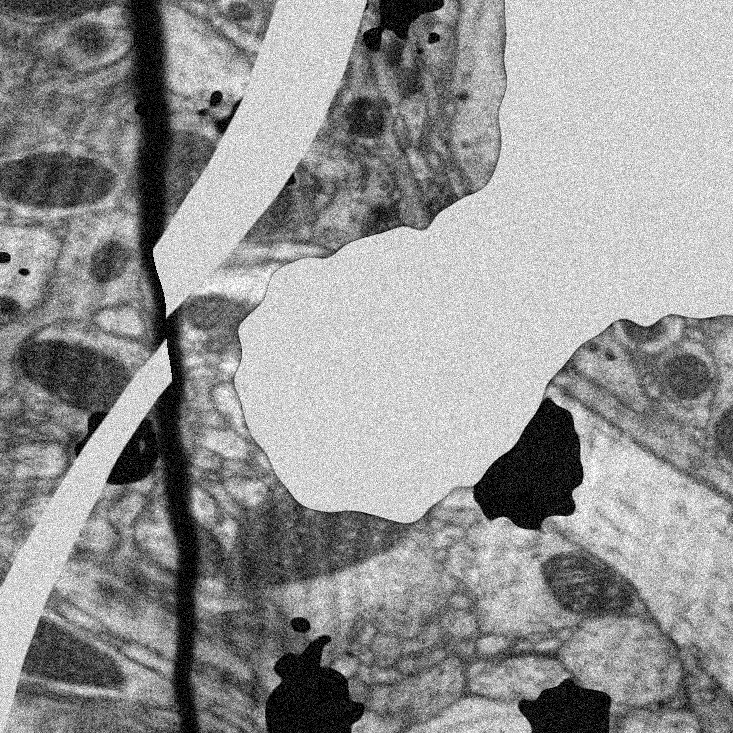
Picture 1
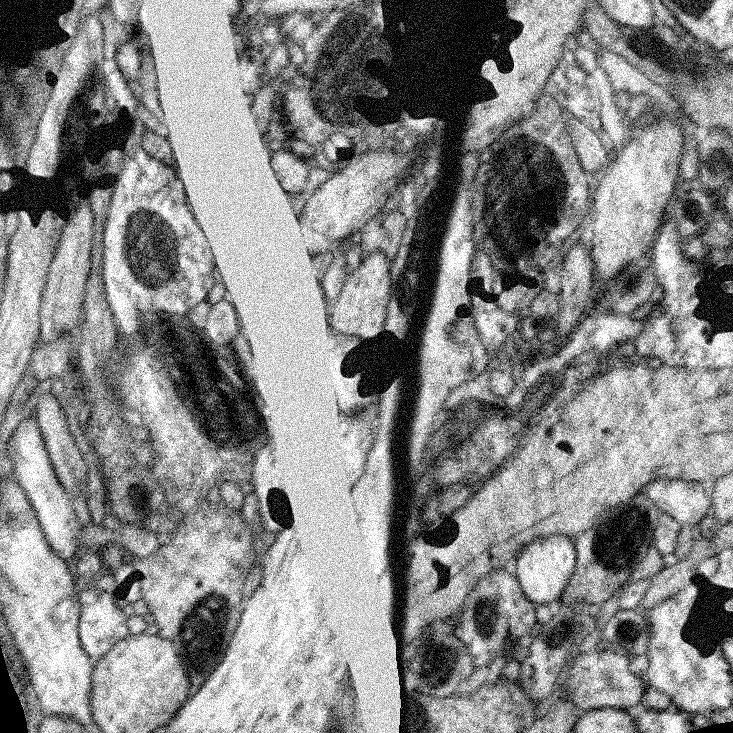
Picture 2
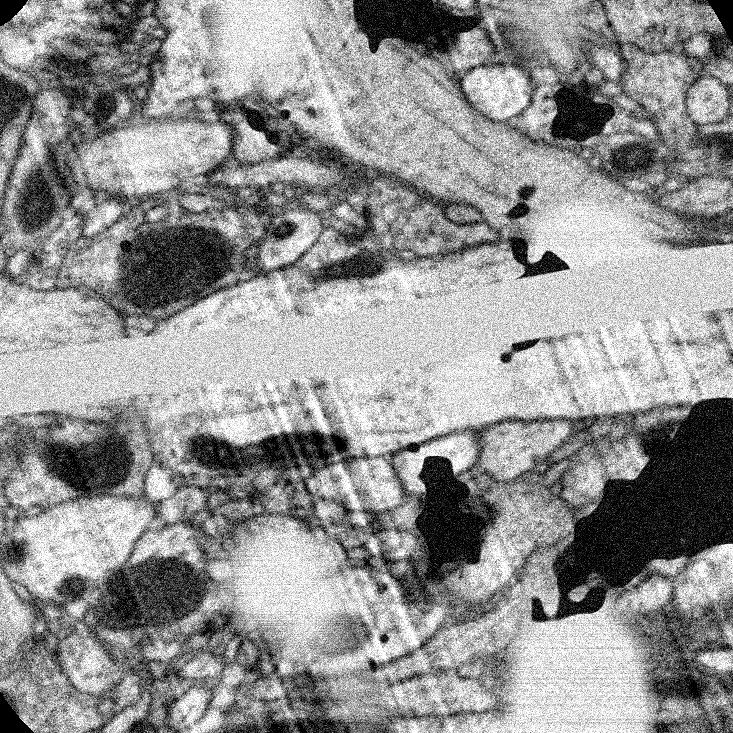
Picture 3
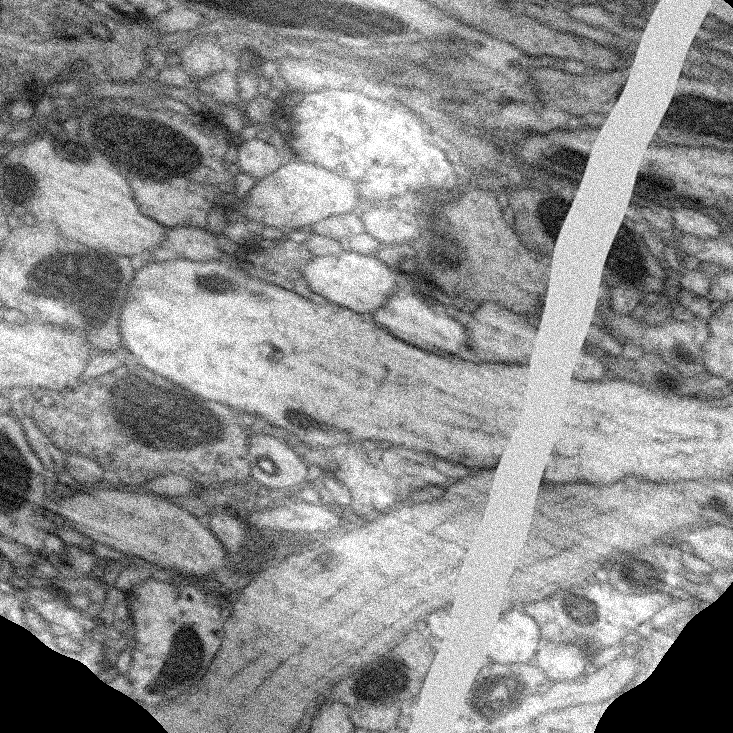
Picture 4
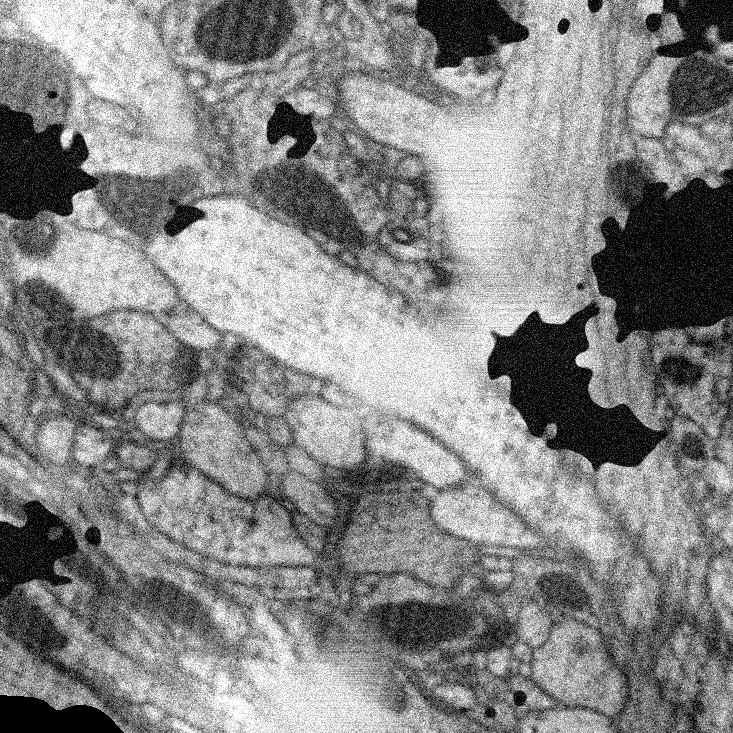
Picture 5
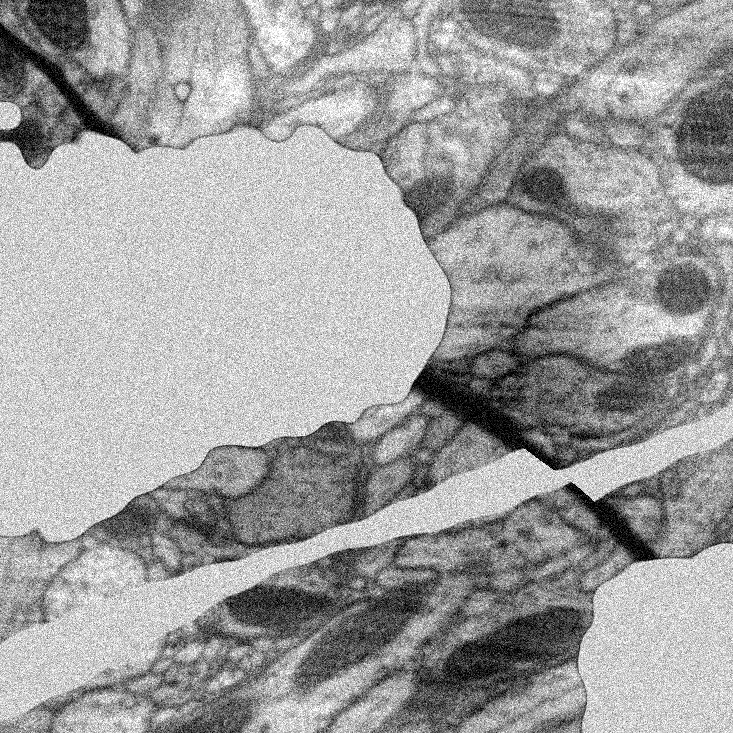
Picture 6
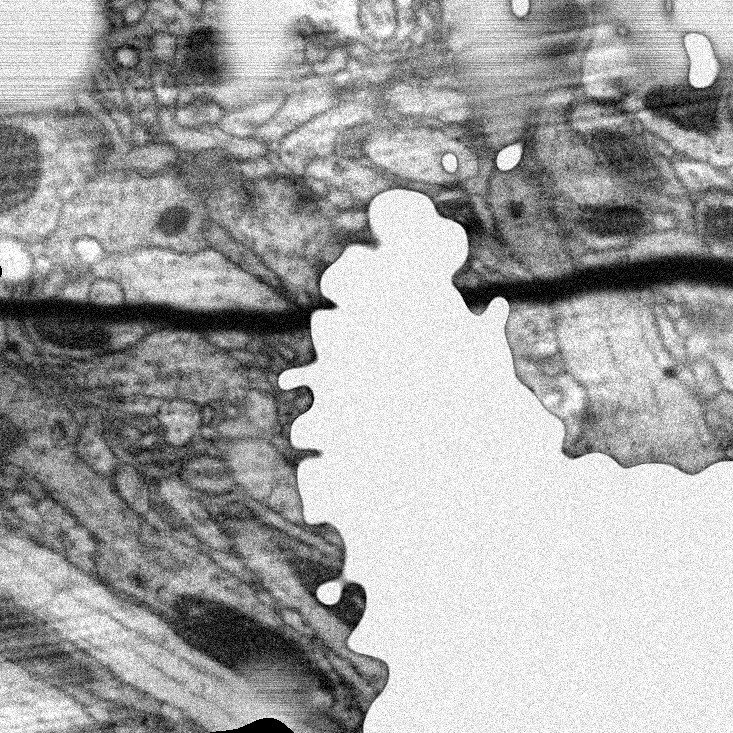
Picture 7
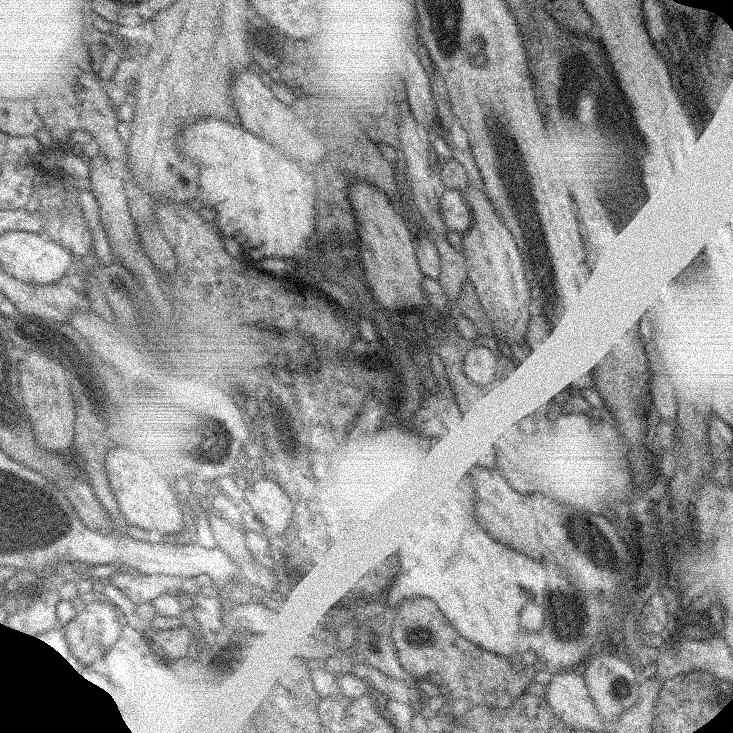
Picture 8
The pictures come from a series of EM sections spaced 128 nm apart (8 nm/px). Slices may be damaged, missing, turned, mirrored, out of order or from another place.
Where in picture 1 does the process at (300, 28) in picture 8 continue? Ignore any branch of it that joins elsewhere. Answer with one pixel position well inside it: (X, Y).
(622, 659)

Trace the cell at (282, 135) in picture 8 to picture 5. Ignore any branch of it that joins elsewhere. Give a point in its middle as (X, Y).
(467, 511)

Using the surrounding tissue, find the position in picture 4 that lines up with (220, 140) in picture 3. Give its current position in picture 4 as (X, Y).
(191, 540)

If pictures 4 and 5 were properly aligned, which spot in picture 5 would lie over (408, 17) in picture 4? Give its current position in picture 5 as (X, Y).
(134, 627)

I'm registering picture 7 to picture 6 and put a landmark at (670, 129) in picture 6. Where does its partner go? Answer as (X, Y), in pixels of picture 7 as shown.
(45, 162)

